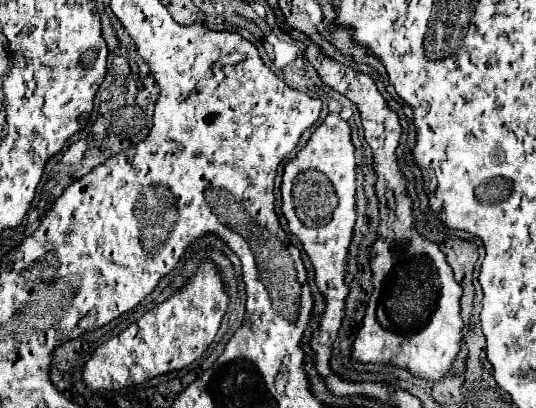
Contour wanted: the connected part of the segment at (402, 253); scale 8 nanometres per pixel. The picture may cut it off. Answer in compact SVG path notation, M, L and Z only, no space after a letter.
M306 41L306 45L308 47L304 57L316 67L322 81L340 91L344 97L352 99L360 109L364 137L374 153L374 189L380 201L380 225L376 231L378 237L368 255L374 291L370 295L364 321L354 335L350 357L360 363L390 363L394 367L408 369L408 373L414 377L440 381L452 373L452 363L462 343L462 287L454 281L438 245L422 237L414 227L412 199L404 191L404 177L394 153L402 133L400 119L394 111L388 109L370 75L354 73L350 67L324 57L322 51L310 41Z

